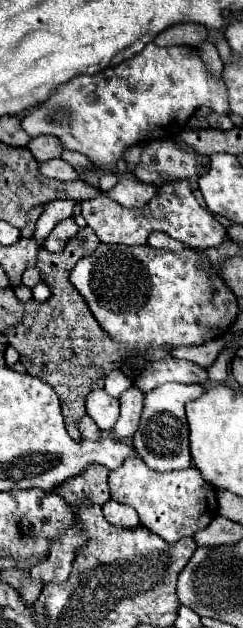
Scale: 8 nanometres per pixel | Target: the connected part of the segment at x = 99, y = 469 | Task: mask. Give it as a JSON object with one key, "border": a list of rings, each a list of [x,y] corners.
{"border":[[[89,464],[79,476],[73,476],[59,484],[55,492],[63,496],[71,506],[97,504],[103,506],[111,500],[108,486],[109,470],[99,464]]]}

